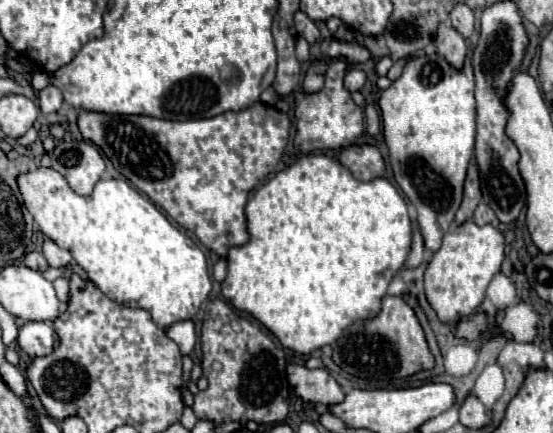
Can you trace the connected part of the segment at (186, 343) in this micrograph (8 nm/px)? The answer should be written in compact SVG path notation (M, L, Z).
M191 320L177 322L171 328L167 328L167 336L171 336L175 344L179 344L179 350L183 356L187 356L195 346L195 326Z

